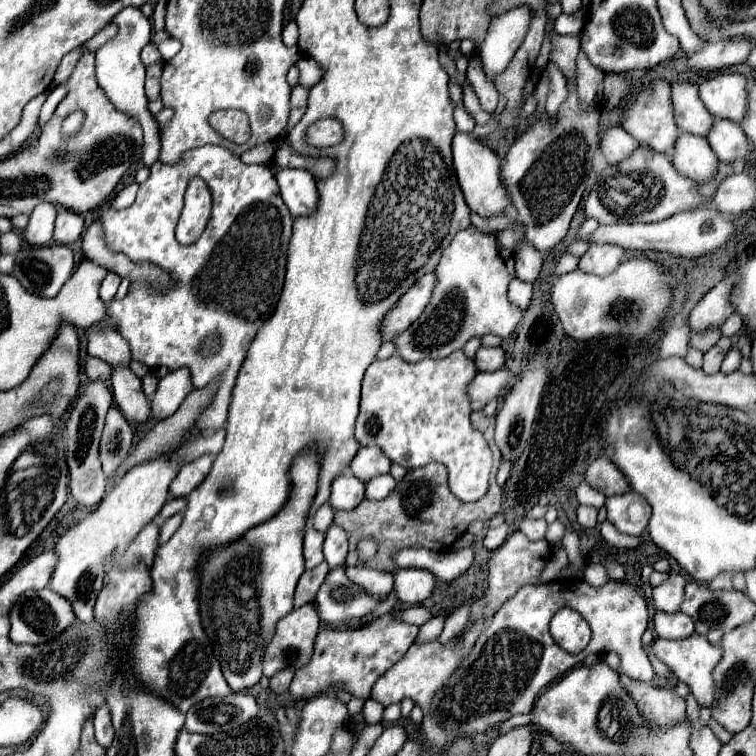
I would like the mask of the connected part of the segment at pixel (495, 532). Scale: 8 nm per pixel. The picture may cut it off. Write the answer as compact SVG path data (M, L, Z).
M502 523L502 525L496 527L496 529L488 529L488 531L486 531L486 537L484 537L484 547L486 547L488 551L494 551L496 547L500 547L500 545L504 543L506 537L508 537L508 525L506 525L506 523Z

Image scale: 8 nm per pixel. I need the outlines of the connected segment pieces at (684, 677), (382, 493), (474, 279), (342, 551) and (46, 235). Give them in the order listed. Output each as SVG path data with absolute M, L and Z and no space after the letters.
M694 633L694 635L686 637L686 639L678 639L678 641L656 639L656 641L652 643L652 651L656 653L656 657L658 657L660 661L664 661L664 663L670 667L670 671L672 671L680 681L684 681L684 683L692 689L692 695L694 695L694 699L698 701L700 707L708 707L708 705L714 701L714 695L712 695L712 693L714 693L714 689L712 689L712 669L714 669L714 665L716 665L716 663L720 661L720 657L722 657L720 647L710 645L706 637Z
M376 475L366 483L366 497L368 499L384 499L390 495L390 491L396 487L396 481L392 475Z
M468 227L454 235L450 247L442 253L438 263L438 283L434 285L430 303L422 315L406 329L394 343L398 355L408 363L418 363L422 359L442 359L448 357L448 337L450 325L448 315L462 315L464 341L470 337L482 337L486 333L508 337L522 311L508 299L508 285L514 279L514 257L510 249L502 249L496 235L482 233L476 227Z
M332 523L330 529L326 531L326 541L324 541L324 557L326 557L326 563L330 565L330 569L344 565L346 553L348 553L346 531L342 527L338 527L336 523Z
M40 203L38 207L34 207L34 211L30 215L30 223L24 229L24 237L30 245L42 247L52 241L56 213L58 213L56 205L52 205L52 203Z

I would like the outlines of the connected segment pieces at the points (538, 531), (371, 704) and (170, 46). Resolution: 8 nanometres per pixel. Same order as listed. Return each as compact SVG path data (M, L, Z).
M524 519L518 529L520 529L530 541L538 541L538 539L542 539L542 537L546 535L546 521L544 521L544 519L536 519L536 521Z
M372 698L365 701L362 710L362 715L366 724L380 723L382 721L382 714L384 711L384 706Z
M164 39L164 41L162 41L162 43L158 43L156 47L158 47L158 53L162 55L162 59L164 59L164 61L172 59L172 57L180 51L180 43L178 43L176 39Z

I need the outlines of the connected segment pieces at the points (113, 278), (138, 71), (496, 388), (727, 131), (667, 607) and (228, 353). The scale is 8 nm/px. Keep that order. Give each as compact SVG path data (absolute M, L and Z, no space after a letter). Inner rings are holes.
M112 271L106 275L106 279L104 279L102 285L100 285L100 299L102 299L104 303L110 303L110 301L114 299L120 281L122 281L122 279L120 279L116 273L112 273Z
M126 7L116 17L114 23L118 25L118 33L114 39L104 43L96 51L96 79L100 87L106 91L110 101L124 113L136 117L144 129L144 165L150 167L158 159L158 135L160 127L154 121L152 113L148 111L148 97L144 95L144 63L140 59L142 47L150 41L150 21L138 7Z
M498 369L492 373L478 373L466 389L468 399L470 399L470 407L482 409L490 399L498 397L500 391L510 385L512 379L514 379L514 375L506 369Z
M716 119L714 127L706 133L706 141L710 141L710 149L724 163L750 161L752 157L752 145L744 131L738 123L730 123L730 119Z
M672 573L666 583L654 587L652 597L654 597L656 609L666 613L678 613L684 599L684 585L686 585L686 579L682 575Z
M218 145L190 149L172 165L160 161L154 163L150 177L146 179L146 183L140 185L134 203L126 209L114 209L112 205L106 205L98 209L96 221L104 229L104 241L110 247L110 251L124 253L132 261L150 261L154 265L160 265L162 269L170 271L178 281L178 287L168 291L166 295L156 295L150 291L142 291L140 287L134 287L134 291L128 291L128 295L122 301L112 301L108 305L108 317L114 325L118 325L118 331L130 343L132 359L138 359L146 367L188 367L194 389L206 387L206 383L218 379L218 395L214 395L214 403L210 403L210 407L202 411L202 419L198 419L196 425L202 433L216 431L226 423L232 387L236 383L240 365L248 353L248 347L256 337L256 331L262 327L264 317L270 317L274 313L284 285L286 247L292 235L294 219L280 199L280 191L272 175L272 169L266 165L246 165L240 161L238 155ZM192 177L204 179L210 187L210 193L218 197L214 197L212 201L212 217L206 225L204 235L194 245L182 247L175 238L175 228L184 205L184 191ZM214 331L218 331L222 337L220 353L210 357L198 355L200 341Z

